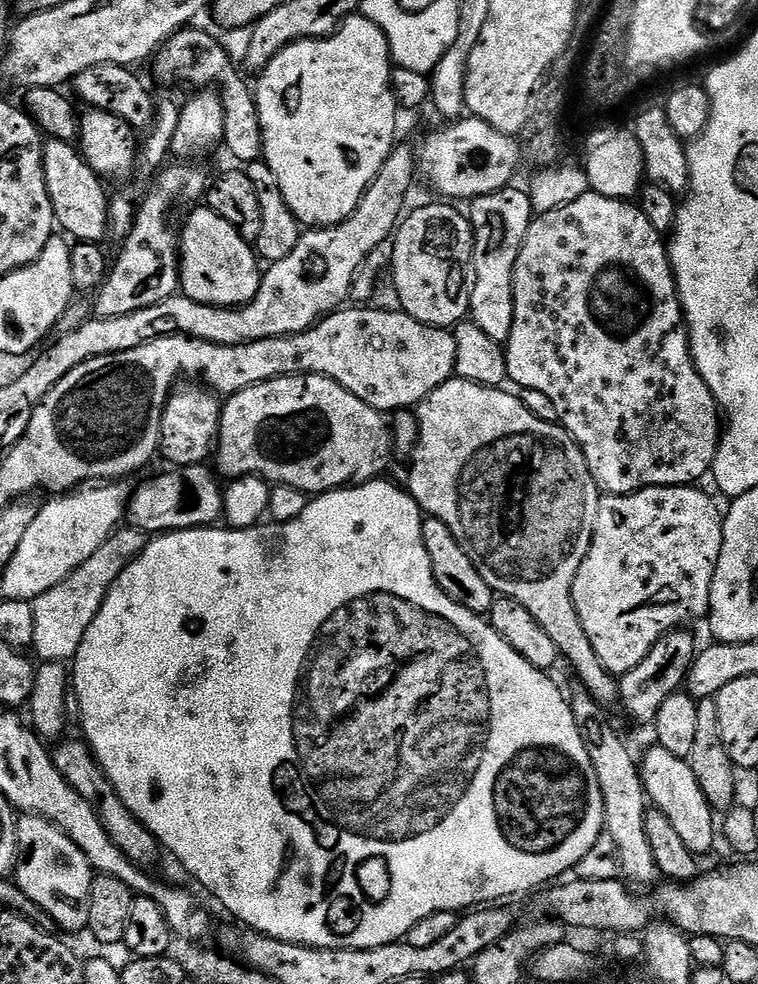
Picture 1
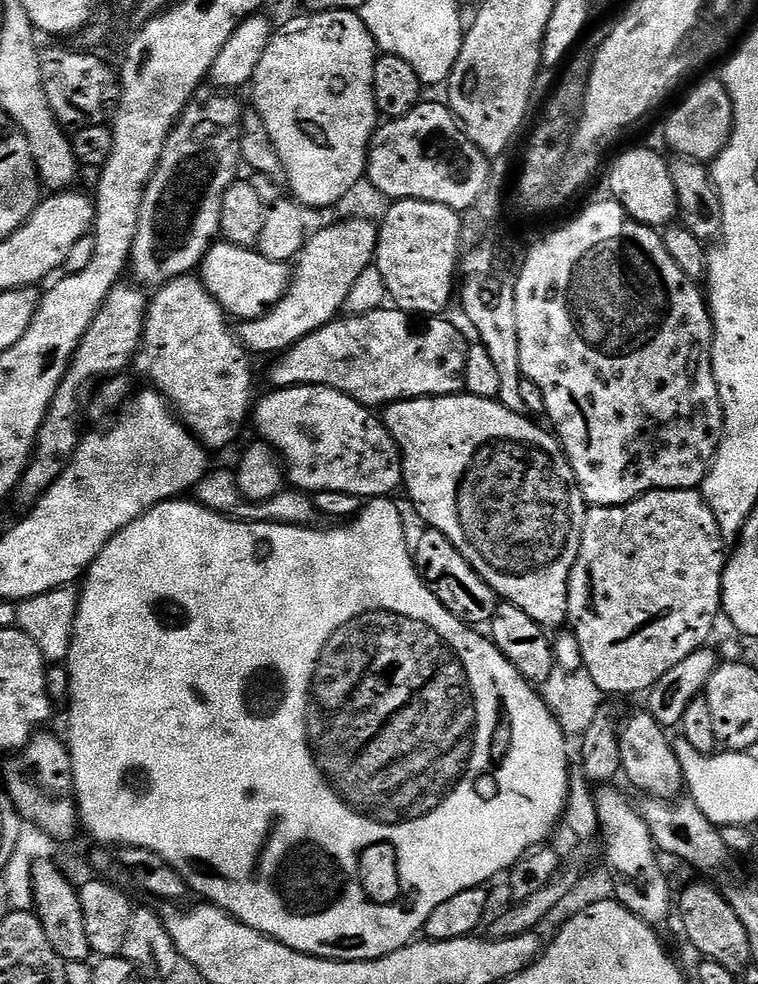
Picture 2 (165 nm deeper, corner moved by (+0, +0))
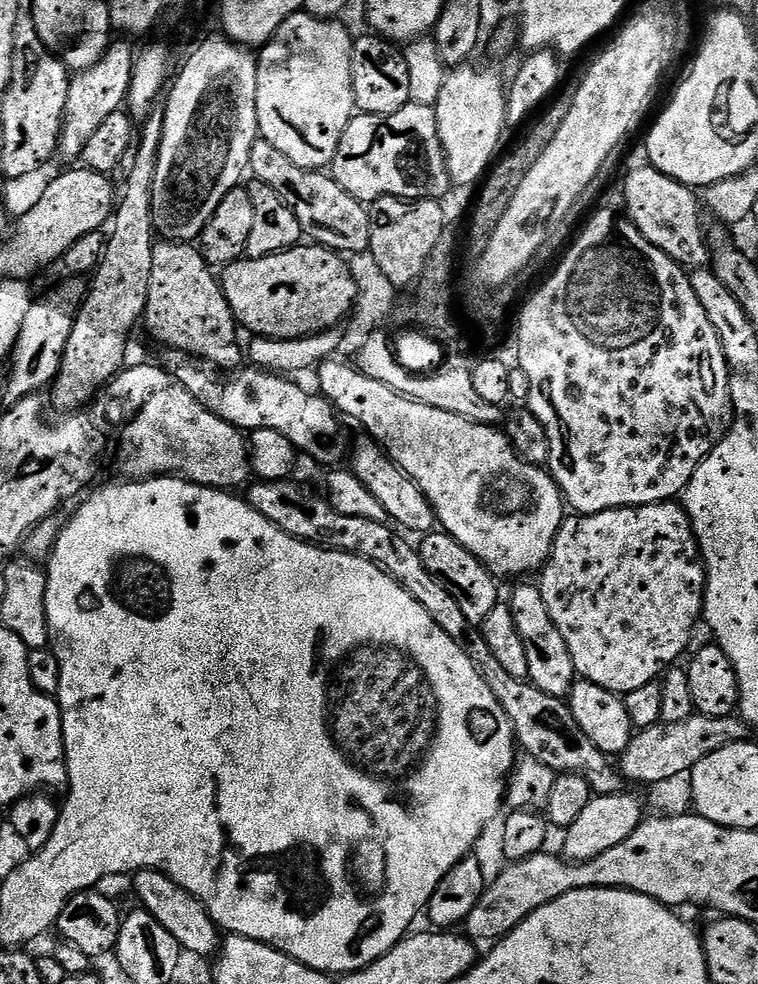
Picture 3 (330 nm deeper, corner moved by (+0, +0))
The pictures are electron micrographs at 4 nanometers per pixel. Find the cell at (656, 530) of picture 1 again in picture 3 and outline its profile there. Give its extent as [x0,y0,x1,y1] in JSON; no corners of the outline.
[538,502,705,694]

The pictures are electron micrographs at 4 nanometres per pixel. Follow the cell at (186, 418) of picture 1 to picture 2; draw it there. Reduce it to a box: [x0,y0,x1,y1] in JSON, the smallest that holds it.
[142,275,252,450]

